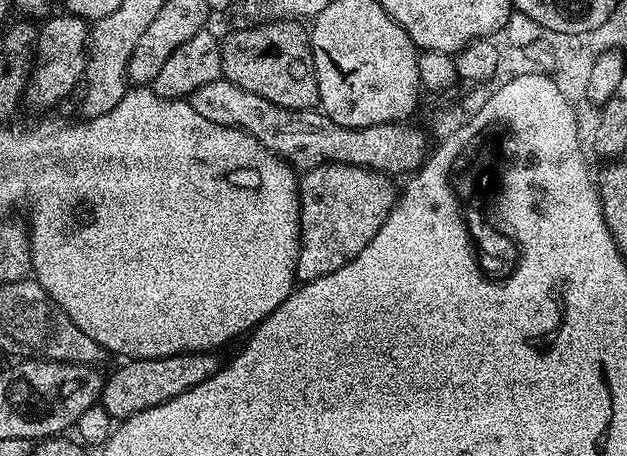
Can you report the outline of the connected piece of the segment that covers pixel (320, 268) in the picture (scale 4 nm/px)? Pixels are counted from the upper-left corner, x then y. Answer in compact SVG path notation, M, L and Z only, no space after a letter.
M337 162L303 171L298 182L300 247L296 265L296 277L301 283L313 282L342 268L342 264L354 260L374 240L398 197L397 191L392 191L392 182L389 175L378 170Z

